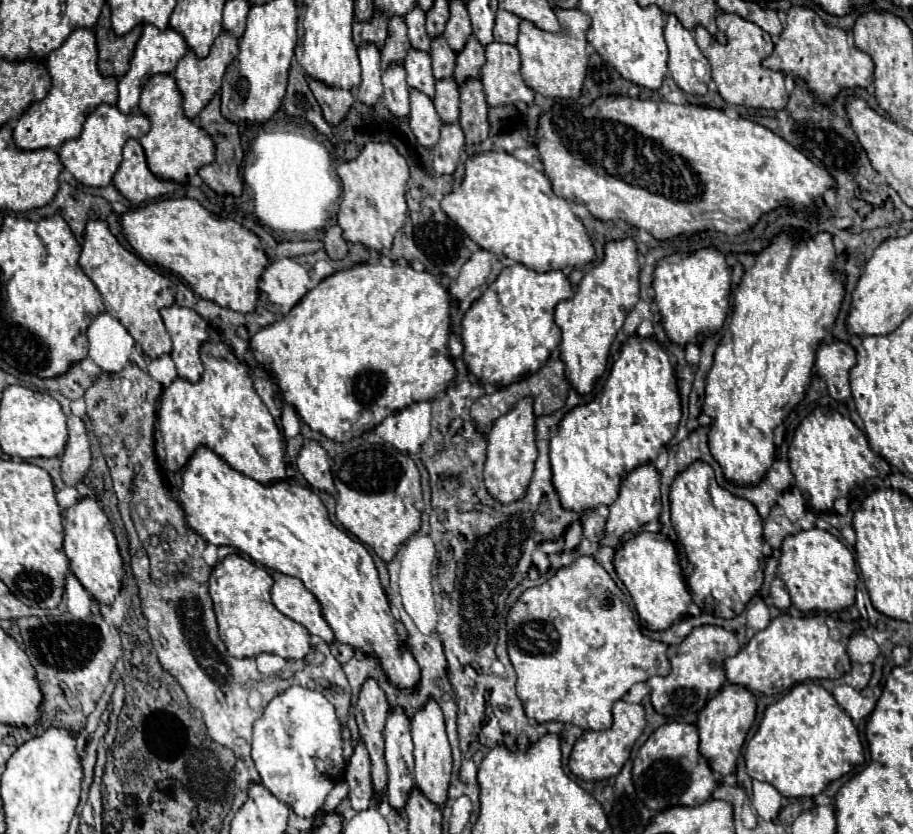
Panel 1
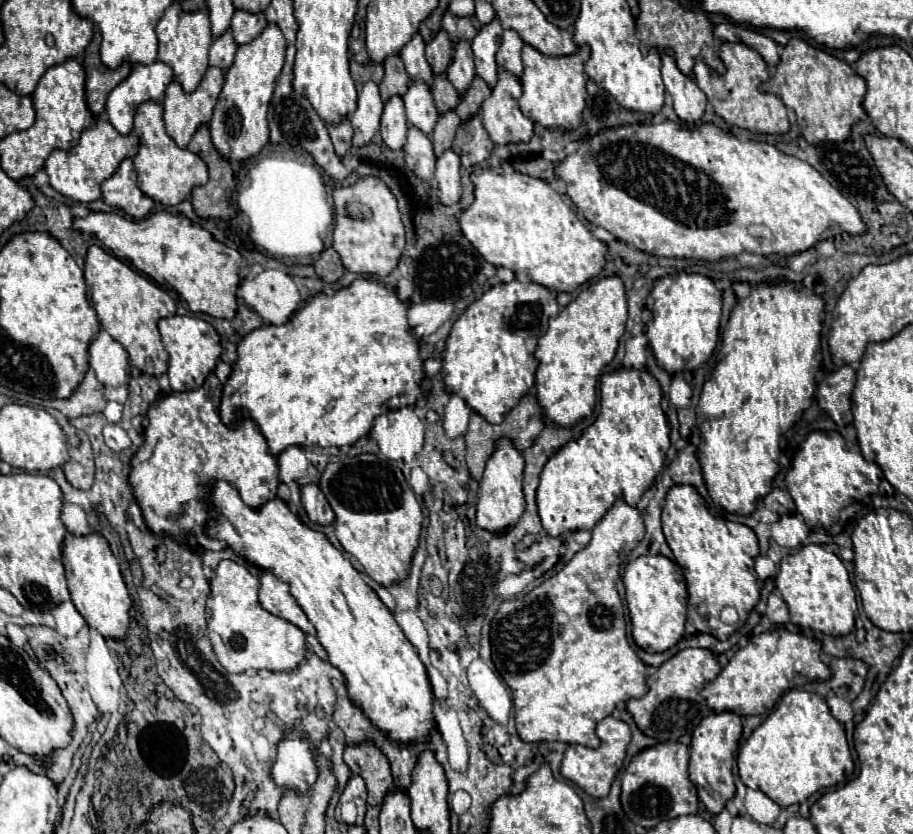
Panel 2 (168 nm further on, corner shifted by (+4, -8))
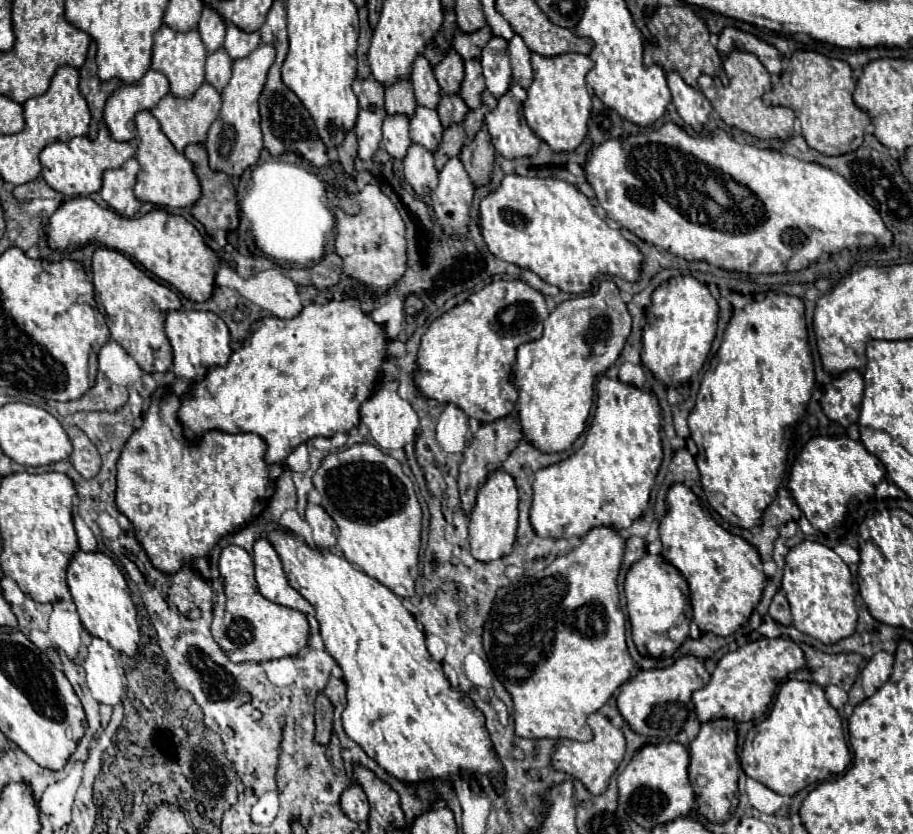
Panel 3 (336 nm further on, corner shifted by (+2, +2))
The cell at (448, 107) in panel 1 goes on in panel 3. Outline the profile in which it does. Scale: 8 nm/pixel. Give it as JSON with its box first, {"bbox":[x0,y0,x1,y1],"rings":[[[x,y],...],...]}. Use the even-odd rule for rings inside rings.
{"bbox":[434,124,466,170],"rings":[[[456,124],[456,126],[446,128],[446,130],[444,130],[442,144],[440,144],[440,148],[434,152],[436,170],[442,170],[444,164],[446,164],[450,158],[458,158],[458,156],[460,156],[460,150],[464,148],[464,144],[466,144],[466,134],[464,134],[464,126],[462,126],[462,124]]]}

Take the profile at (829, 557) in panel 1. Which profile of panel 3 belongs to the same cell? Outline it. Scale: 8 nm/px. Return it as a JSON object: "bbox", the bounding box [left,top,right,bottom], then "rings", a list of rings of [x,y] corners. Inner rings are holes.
{"bbox":[782,542,858,644],"rings":[[[802,542],[786,554],[782,592],[790,602],[794,628],[824,644],[836,644],[854,634],[858,612],[856,591],[848,566],[832,548],[818,542]]]}

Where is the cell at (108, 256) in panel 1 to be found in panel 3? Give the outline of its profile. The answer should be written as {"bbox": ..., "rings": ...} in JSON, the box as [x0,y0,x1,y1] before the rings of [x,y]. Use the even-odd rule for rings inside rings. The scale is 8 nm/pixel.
{"bbox":[92,248,182,372],"rings":[[[98,248],[94,252],[92,276],[94,290],[104,306],[110,338],[124,346],[124,350],[128,350],[144,372],[166,372],[172,366],[172,346],[164,334],[164,320],[170,310],[182,308],[178,294],[152,280],[148,274],[136,268],[130,258],[110,248]]]}

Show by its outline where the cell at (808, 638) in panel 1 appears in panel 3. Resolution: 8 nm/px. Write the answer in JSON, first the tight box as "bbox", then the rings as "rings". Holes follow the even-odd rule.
{"bbox":[692,638,804,724],"rings":[[[766,638],[758,642],[748,642],[736,652],[724,654],[716,664],[710,682],[692,696],[698,722],[704,724],[722,718],[732,722],[750,722],[762,718],[768,712],[768,706],[772,702],[778,684],[788,674],[800,670],[802,666],[804,666],[804,652],[790,638],[776,638],[776,640]]]}

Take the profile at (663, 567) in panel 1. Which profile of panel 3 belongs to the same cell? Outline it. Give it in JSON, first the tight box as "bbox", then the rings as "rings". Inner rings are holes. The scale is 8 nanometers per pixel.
{"bbox":[626,554,692,658],"rings":[[[646,554],[634,562],[626,574],[626,606],[632,626],[632,638],[642,656],[670,658],[690,636],[688,626],[692,620],[690,590],[684,576],[668,564],[662,556]]]}

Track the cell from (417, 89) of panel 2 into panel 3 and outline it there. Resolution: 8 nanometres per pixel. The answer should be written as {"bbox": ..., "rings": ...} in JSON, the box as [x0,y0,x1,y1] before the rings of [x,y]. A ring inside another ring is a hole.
{"bbox":[410,108,444,152],"rings":[[[416,108],[414,118],[410,120],[410,138],[414,144],[424,146],[430,152],[436,152],[440,146],[440,134],[444,132],[436,110],[430,108]]]}

